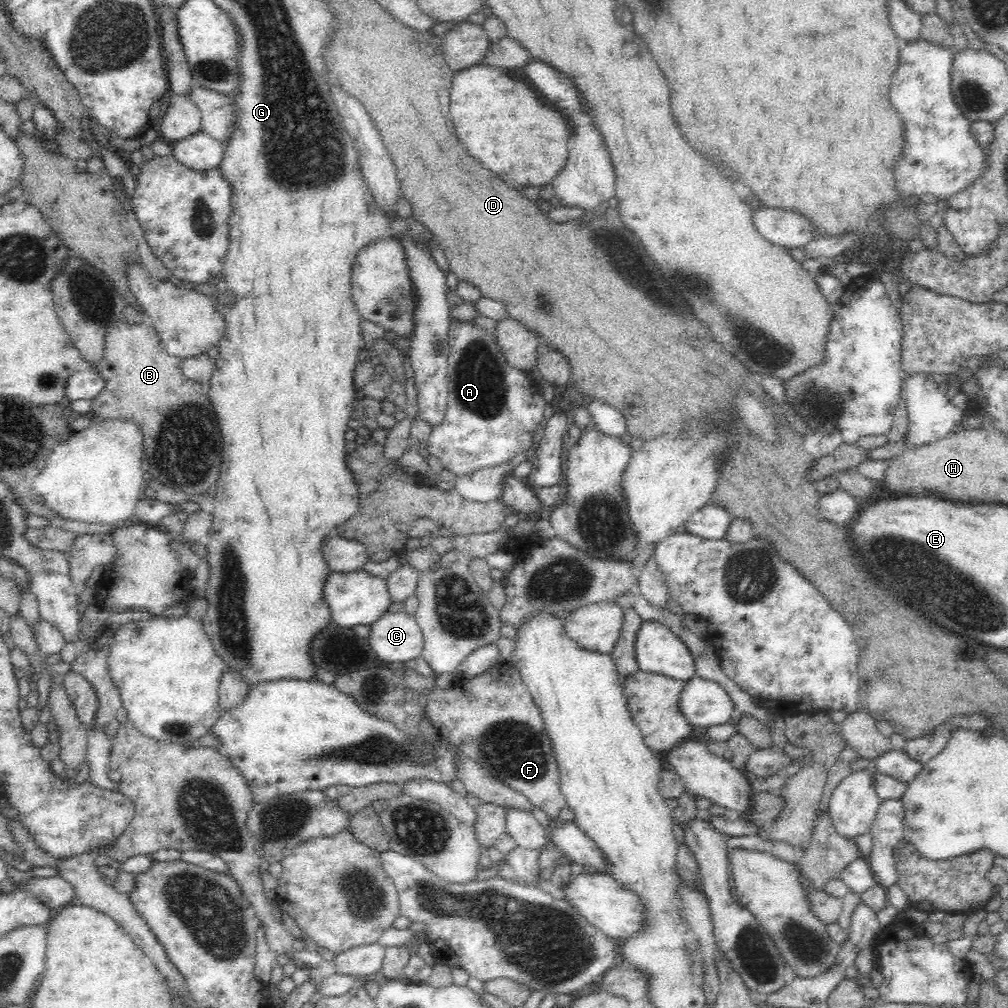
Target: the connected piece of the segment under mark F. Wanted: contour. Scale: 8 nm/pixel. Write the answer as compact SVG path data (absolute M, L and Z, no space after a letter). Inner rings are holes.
M494 665L486 672L464 680L456 680L454 677L452 686L448 688L439 688L434 684L429 690L423 714L438 730L440 737L458 746L464 757L474 761L493 778L522 792L532 806L544 811L550 819L558 818L560 811L567 806L561 792L561 777L552 741L546 736L545 722L514 667Z

